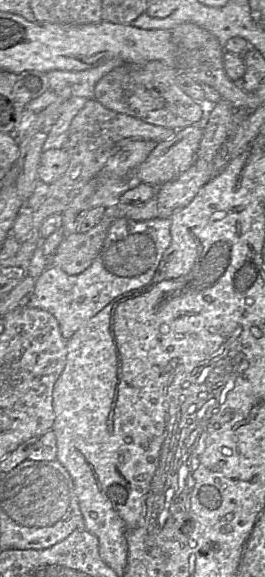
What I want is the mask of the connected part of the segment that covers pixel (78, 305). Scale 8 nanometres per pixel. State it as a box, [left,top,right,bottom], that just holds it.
[27,218,171,340]

